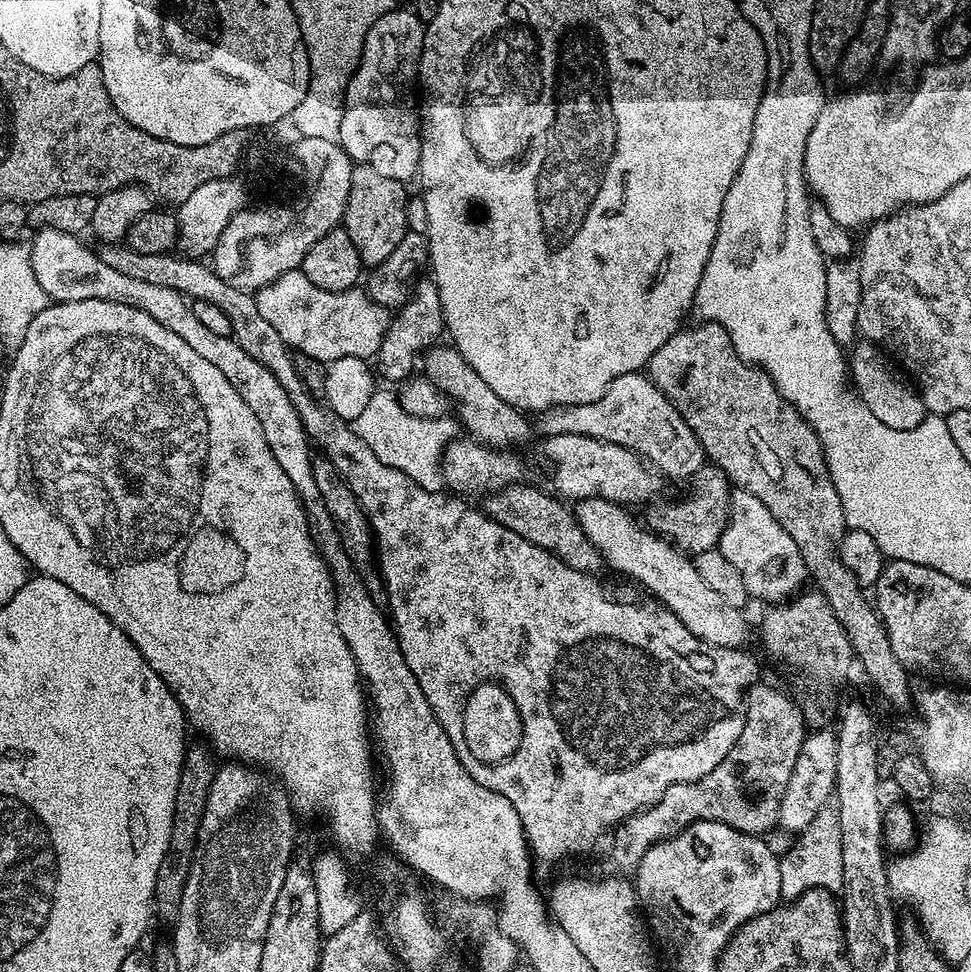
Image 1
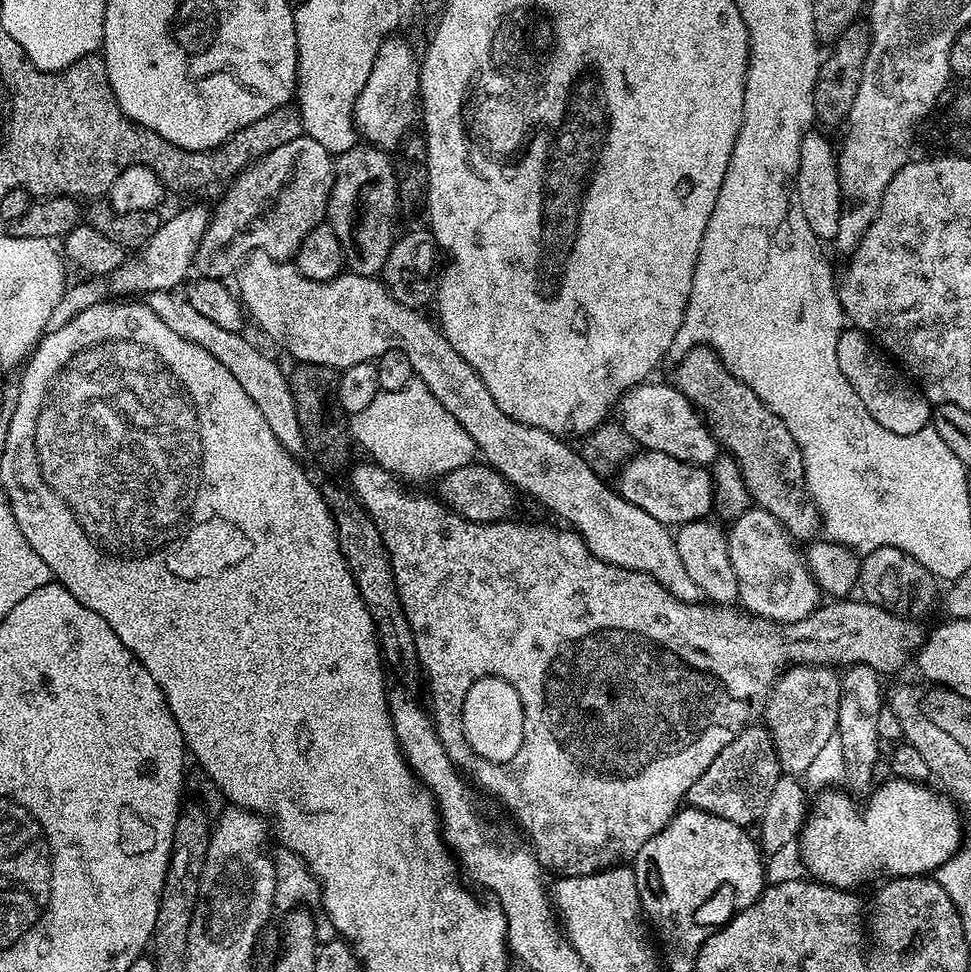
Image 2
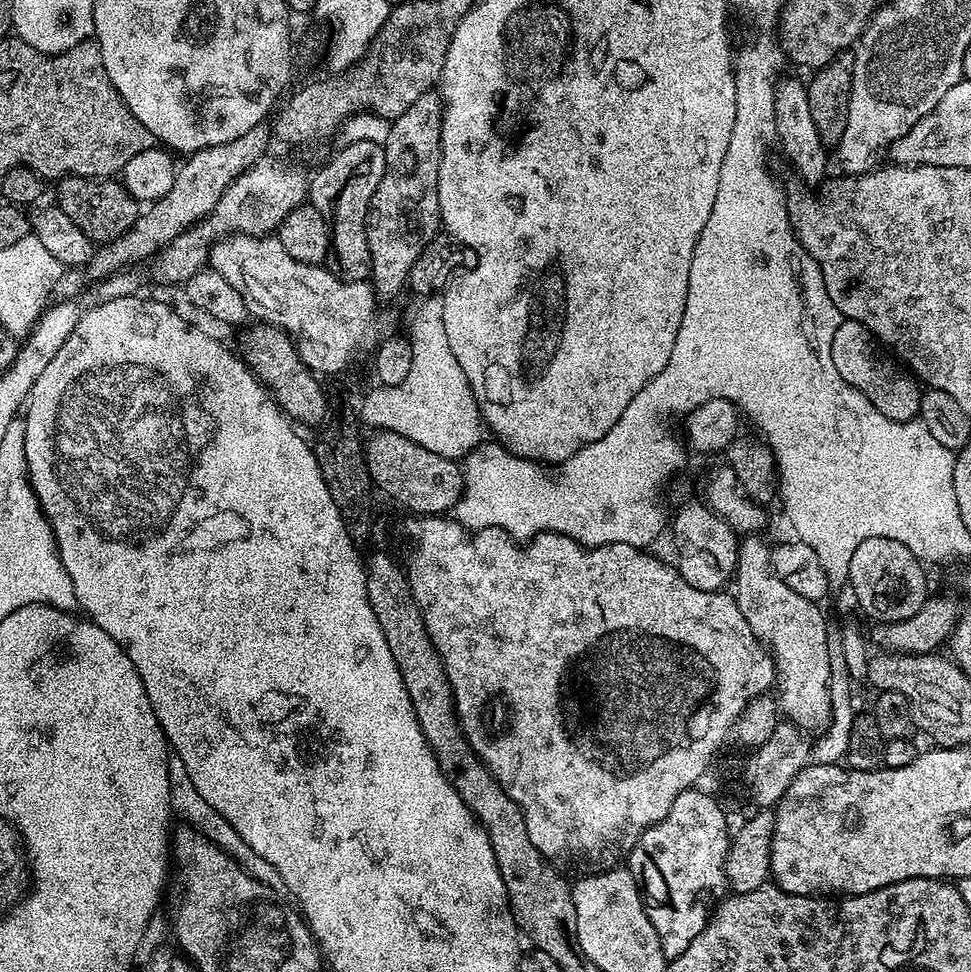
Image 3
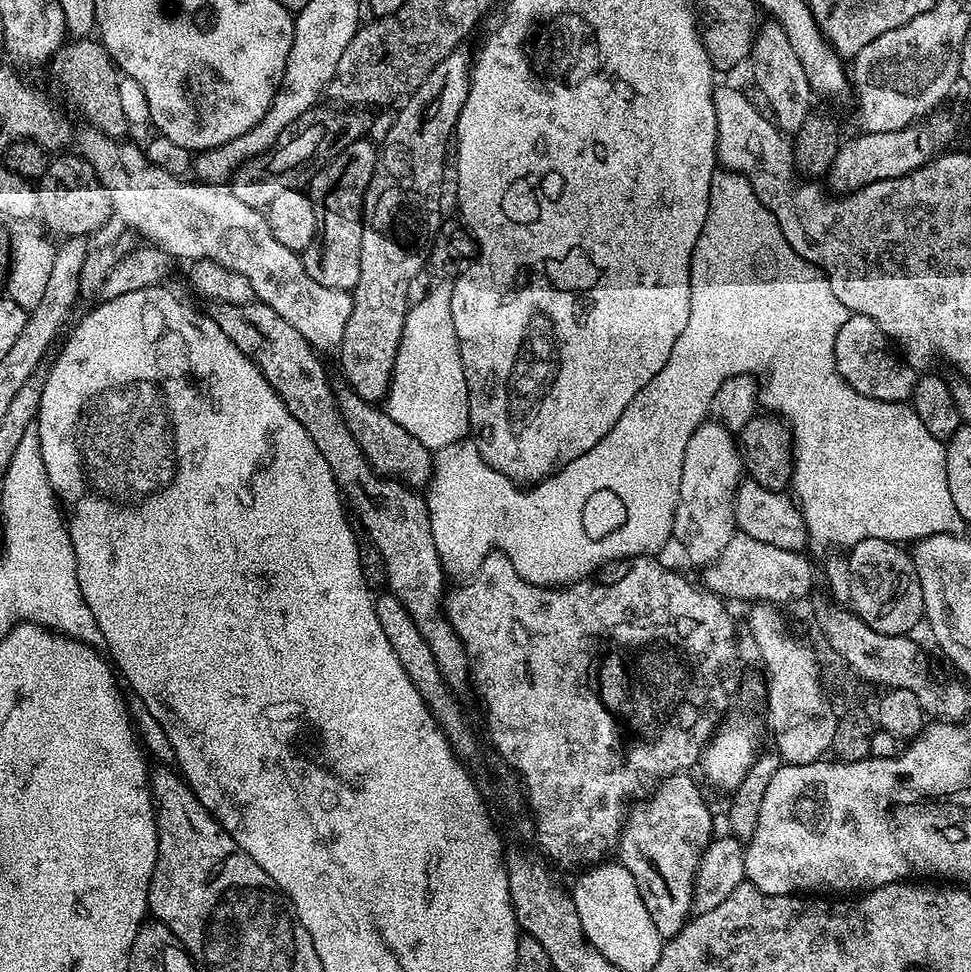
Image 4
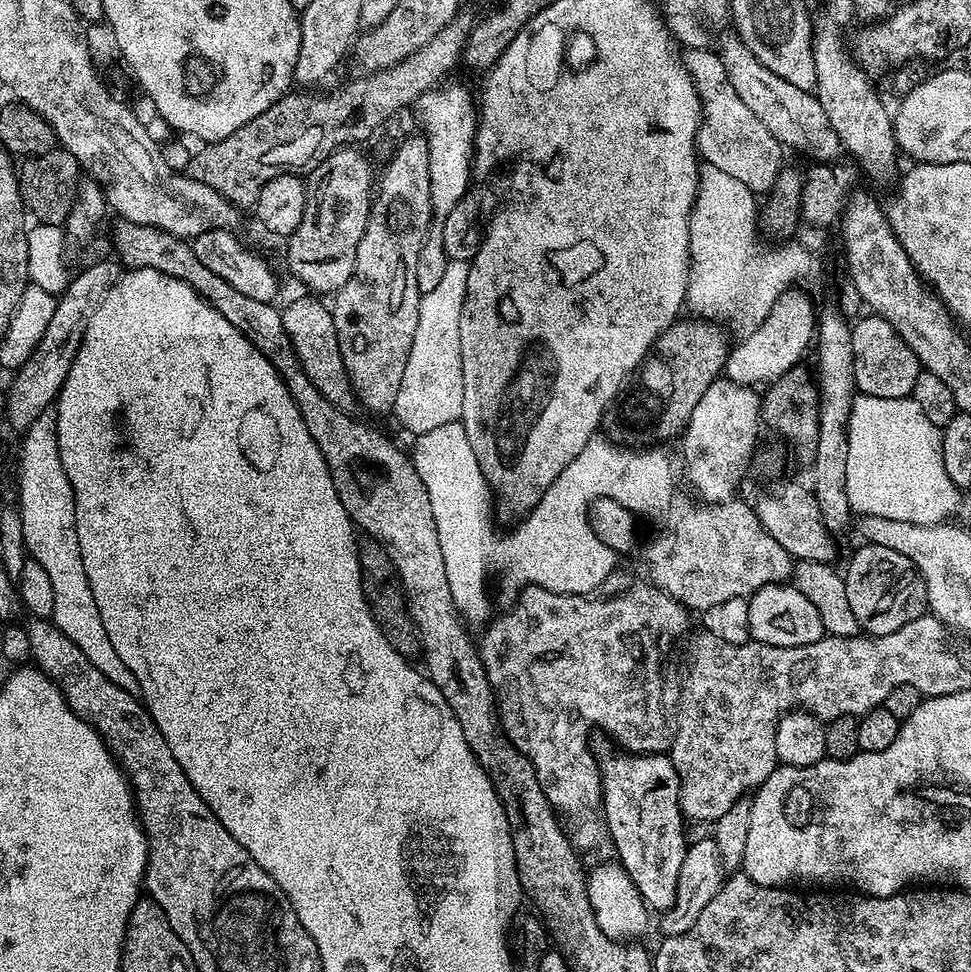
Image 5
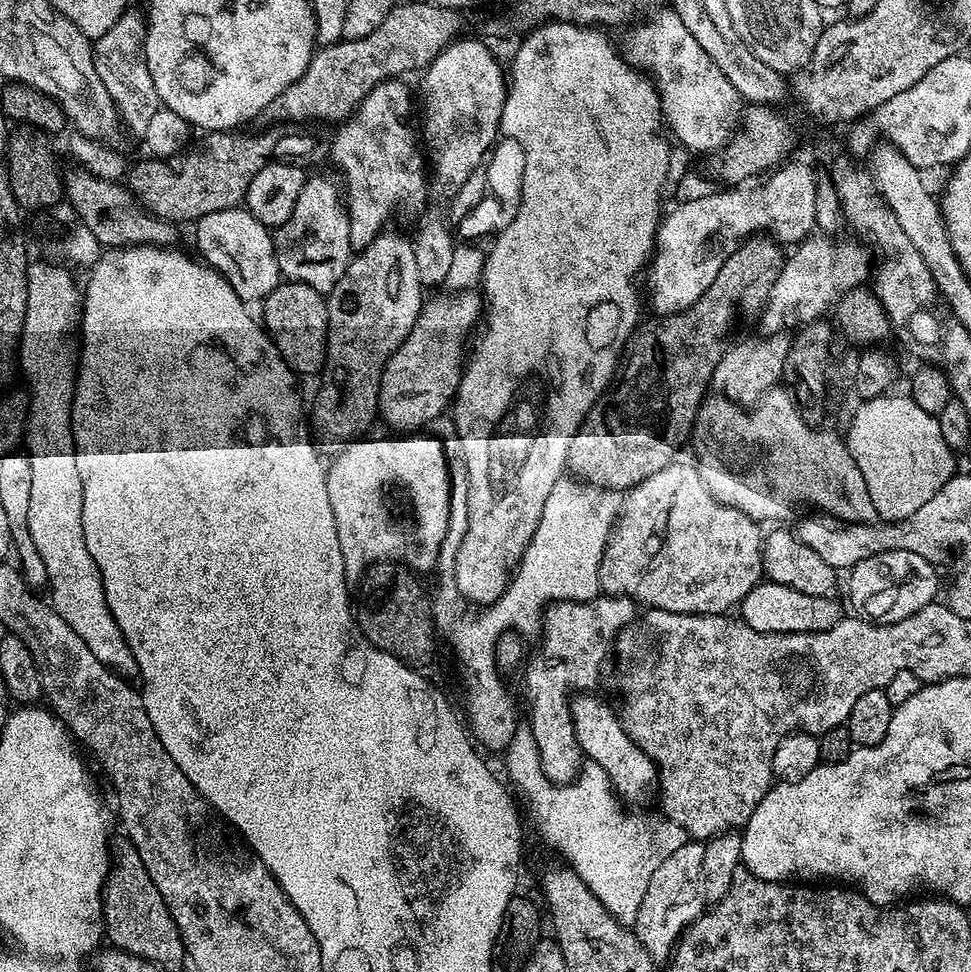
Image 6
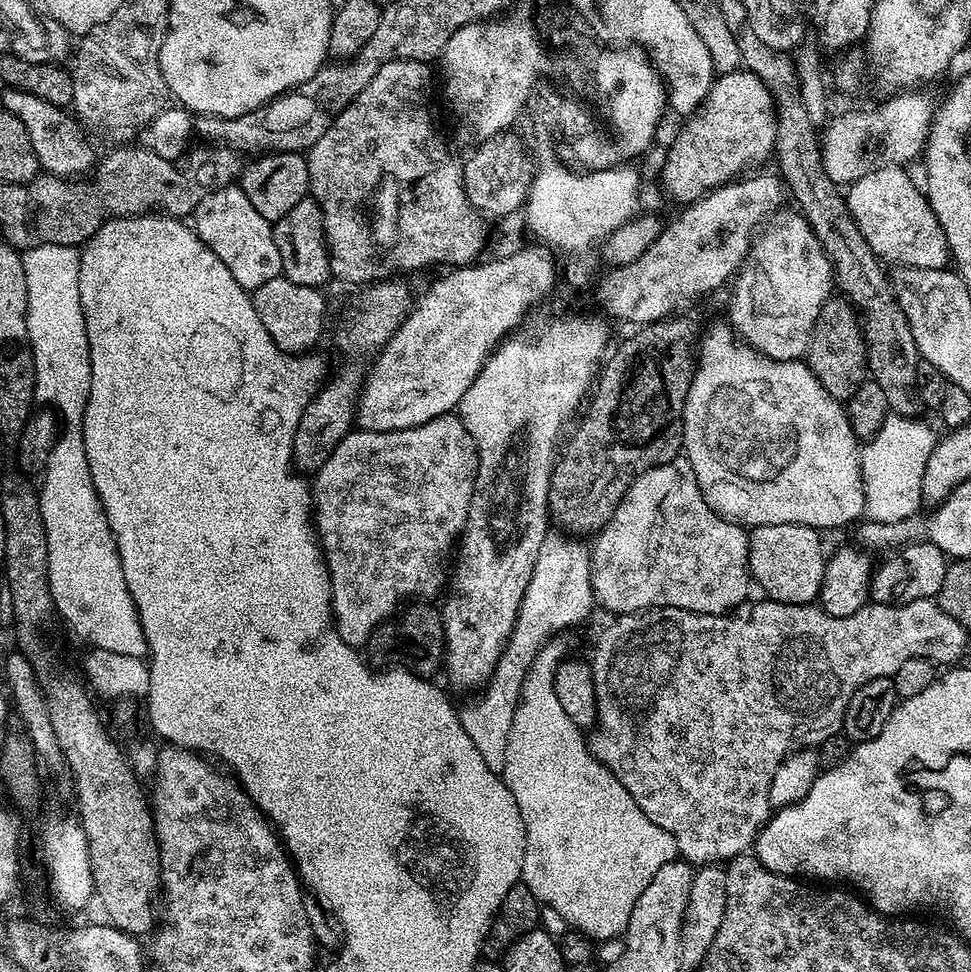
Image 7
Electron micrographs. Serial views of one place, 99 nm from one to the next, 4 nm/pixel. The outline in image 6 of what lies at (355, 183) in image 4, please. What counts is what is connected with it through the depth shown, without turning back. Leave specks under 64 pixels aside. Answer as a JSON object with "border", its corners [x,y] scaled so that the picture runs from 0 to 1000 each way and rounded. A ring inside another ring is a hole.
{"border":[[[318,180],[311,191],[311,200],[307,200],[307,208],[303,208],[303,216],[299,216],[299,224],[283,236],[280,244],[289,285],[302,292],[319,294],[331,302],[344,298],[365,262],[358,216],[352,209],[352,193],[343,185],[338,181]]]}

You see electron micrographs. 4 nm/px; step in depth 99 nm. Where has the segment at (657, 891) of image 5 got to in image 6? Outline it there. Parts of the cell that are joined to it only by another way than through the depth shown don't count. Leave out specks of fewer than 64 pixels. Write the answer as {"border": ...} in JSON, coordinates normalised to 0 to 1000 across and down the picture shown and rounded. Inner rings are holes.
{"border":[[[593,714],[588,717],[587,727],[591,743],[591,759],[598,775],[609,785],[620,788],[630,806],[630,812],[644,828],[652,827],[652,832],[663,833],[667,826],[678,819],[678,795],[675,784],[645,755],[639,746],[633,727],[621,724],[614,714]]]}

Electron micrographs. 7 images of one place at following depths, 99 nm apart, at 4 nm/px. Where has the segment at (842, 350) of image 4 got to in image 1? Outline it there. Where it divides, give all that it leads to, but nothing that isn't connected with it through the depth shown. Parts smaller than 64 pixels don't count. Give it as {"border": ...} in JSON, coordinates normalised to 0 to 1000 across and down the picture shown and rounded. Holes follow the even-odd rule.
{"border":[[[887,349],[877,357],[873,370],[875,389],[891,418],[906,434],[921,442],[937,442],[956,427],[952,412],[938,390],[899,352]]]}

